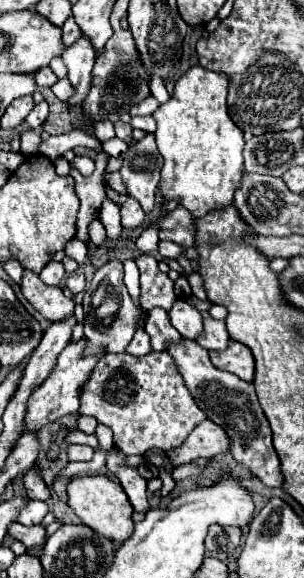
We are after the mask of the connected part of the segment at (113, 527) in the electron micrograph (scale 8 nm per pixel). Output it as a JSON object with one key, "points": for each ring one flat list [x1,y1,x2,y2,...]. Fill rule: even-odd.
{"points":[[77,477,67,483,67,505,73,509,73,513,93,531,97,531,103,537,109,537,111,541,125,541,133,531,131,513,133,507,123,491,123,487,109,477]]}

